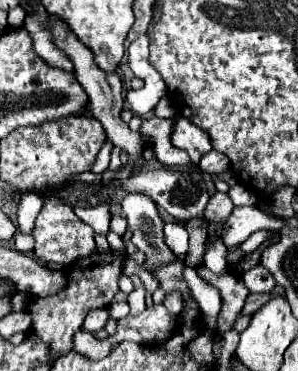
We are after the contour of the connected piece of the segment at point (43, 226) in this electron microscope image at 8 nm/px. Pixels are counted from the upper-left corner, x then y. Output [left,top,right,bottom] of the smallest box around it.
[33,195,97,267]

